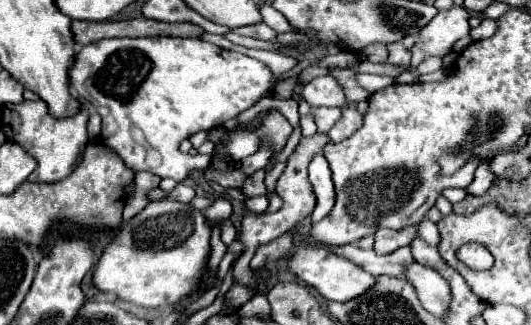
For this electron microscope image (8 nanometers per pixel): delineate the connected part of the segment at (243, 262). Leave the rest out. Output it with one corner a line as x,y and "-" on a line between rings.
315,132
315,134
309,136
309,138
301,138
301,142
297,144
295,152
287,158
287,166
285,166
285,170
283,170
283,174
279,176
277,186
275,186
275,192
277,192
279,198
283,200
281,210
277,210
277,212
273,212
273,214
250,215
243,219
241,224
241,242
243,242
243,246
245,246
245,252
237,258
237,262
235,262
235,266
233,266
233,276
235,276
235,280
247,282
249,286
253,286
253,284
255,284
255,278
253,278
253,274
251,274
251,270
249,270
249,262
251,262
251,258
253,258
255,248
261,246
261,244
271,242
273,238
277,238
277,236
283,234
285,230
293,228
295,224
299,224
301,220
305,220
305,218
313,212
313,208
315,208
315,194
313,194
313,188
311,188
311,184
309,184
309,180
307,180
307,166
309,166
309,162
313,160
313,156
323,150
323,146
325,146
327,142
329,142
329,136
327,136
327,134
321,134
321,132

